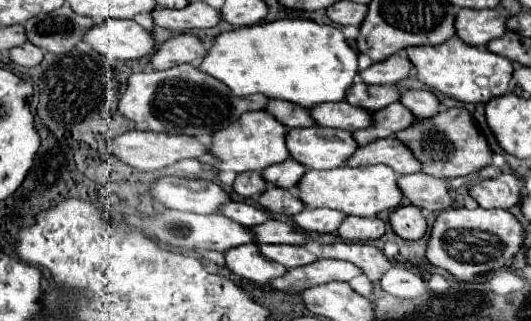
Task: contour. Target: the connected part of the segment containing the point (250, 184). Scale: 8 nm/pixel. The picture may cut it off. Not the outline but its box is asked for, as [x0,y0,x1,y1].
[233,173,267,197]

